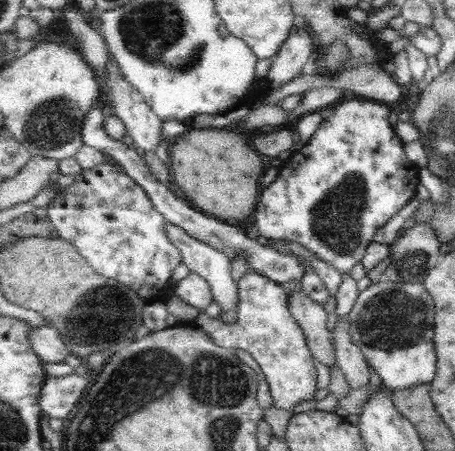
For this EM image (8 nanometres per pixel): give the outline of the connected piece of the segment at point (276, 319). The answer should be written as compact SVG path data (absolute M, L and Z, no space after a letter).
M249 270L239 279L240 304L237 320L225 324L219 314L209 317L200 311L191 322L199 330L207 332L218 346L249 353L264 372L270 388L274 407L283 411L295 411L295 407L315 397L317 391L317 369L304 329L297 323L290 310L290 297L282 284L265 275Z

